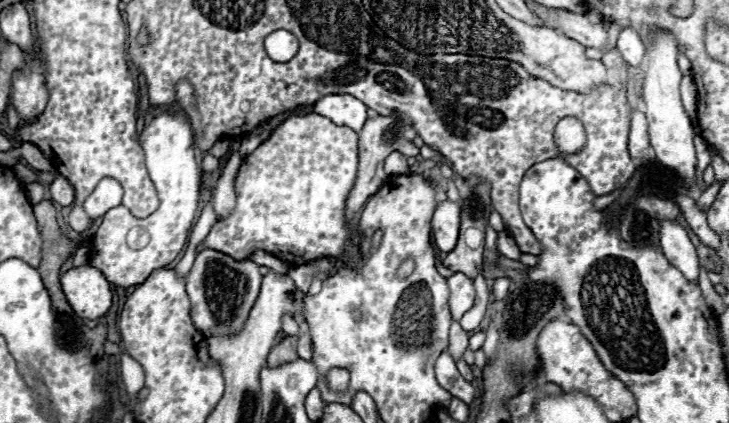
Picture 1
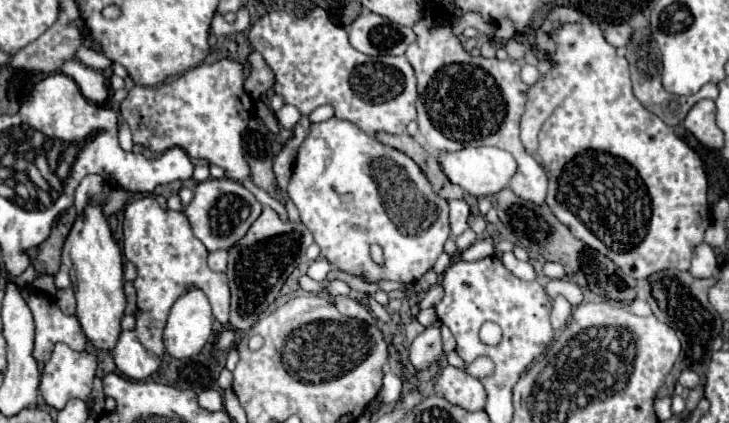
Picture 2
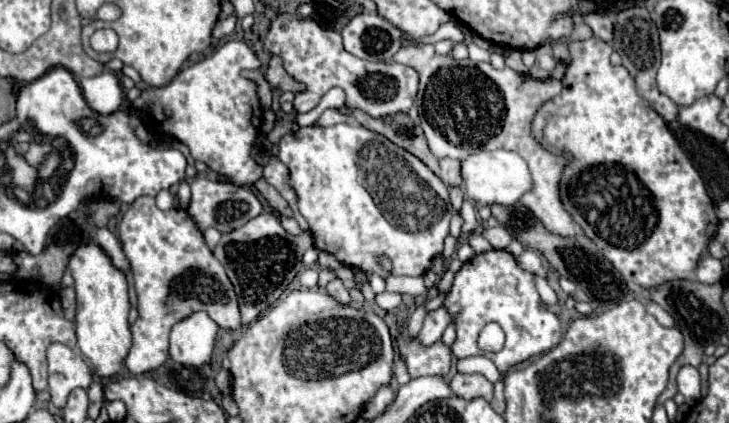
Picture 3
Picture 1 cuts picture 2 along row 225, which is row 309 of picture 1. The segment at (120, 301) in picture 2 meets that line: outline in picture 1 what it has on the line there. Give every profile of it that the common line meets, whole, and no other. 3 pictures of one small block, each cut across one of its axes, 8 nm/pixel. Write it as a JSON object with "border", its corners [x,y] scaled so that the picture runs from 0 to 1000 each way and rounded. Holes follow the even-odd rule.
{"border":[[[107,629],[82,652],[85,686],[110,752],[132,757],[154,723],[154,686],[143,648],[126,629]]]}

